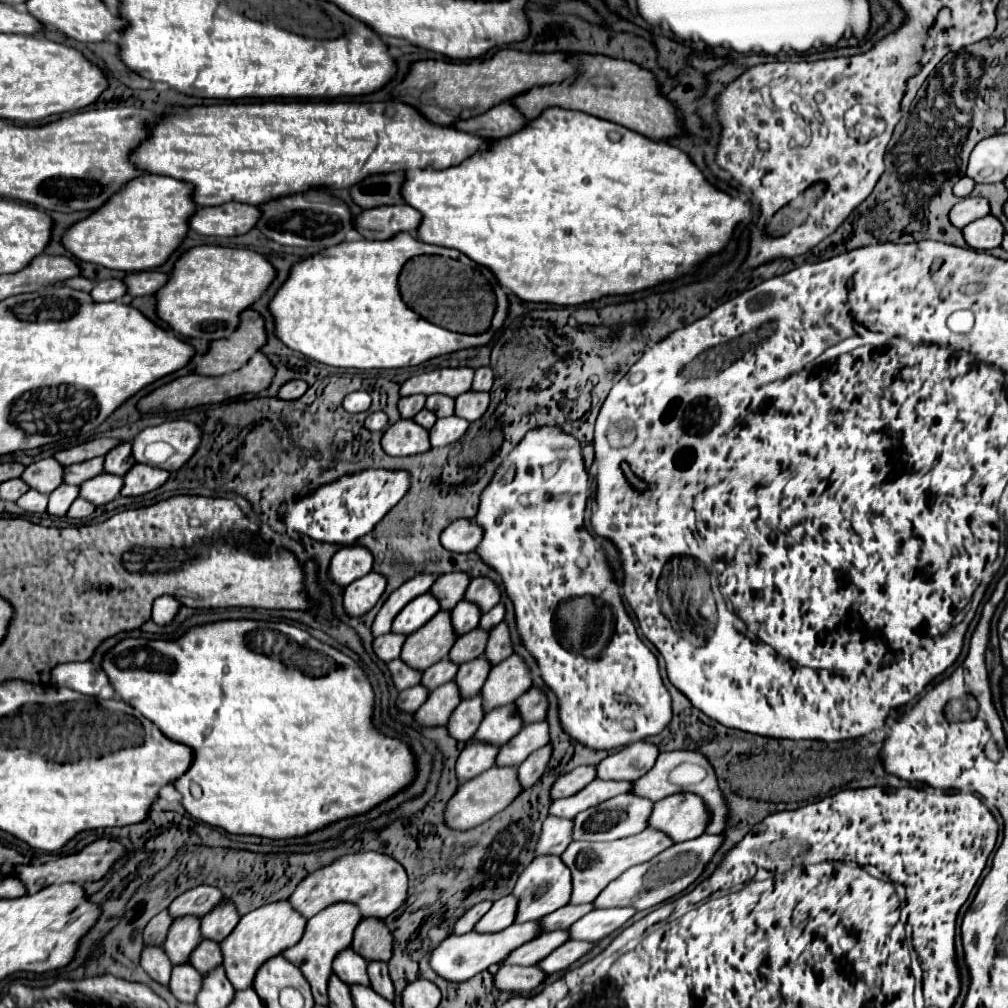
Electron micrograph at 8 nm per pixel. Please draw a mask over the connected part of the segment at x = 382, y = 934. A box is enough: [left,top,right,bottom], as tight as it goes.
[352,919,392,961]

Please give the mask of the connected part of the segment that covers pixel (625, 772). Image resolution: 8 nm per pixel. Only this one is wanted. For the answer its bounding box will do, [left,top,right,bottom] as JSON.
[598,741,660,781]

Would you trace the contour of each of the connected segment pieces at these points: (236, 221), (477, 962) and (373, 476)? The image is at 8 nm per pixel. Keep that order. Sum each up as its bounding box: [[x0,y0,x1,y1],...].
[[190,203,262,237],[430,921,542,983],[280,469,408,545]]

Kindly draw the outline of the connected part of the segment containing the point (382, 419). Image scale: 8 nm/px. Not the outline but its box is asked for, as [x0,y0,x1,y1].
[366,413,388,431]

